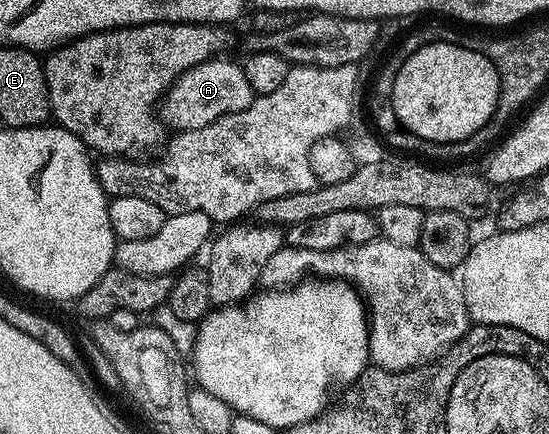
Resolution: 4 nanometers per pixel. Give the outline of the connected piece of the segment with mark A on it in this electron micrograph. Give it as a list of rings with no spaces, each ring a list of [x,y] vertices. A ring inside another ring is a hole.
[[[218,56],[183,72],[165,92],[159,103],[159,117],[170,131],[203,128],[228,114],[243,112],[255,97],[251,84],[247,84],[245,67],[240,61],[228,62],[228,57]]]

